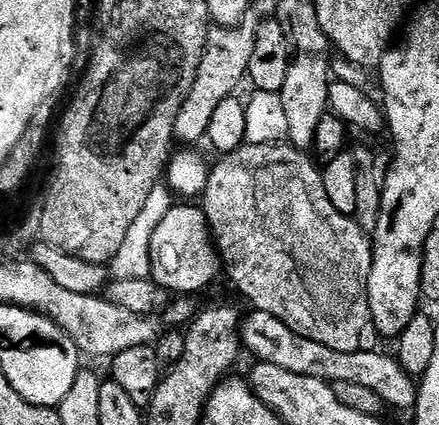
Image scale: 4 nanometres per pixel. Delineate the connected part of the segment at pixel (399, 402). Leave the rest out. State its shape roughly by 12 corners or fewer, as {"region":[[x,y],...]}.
{"region":[[251,310],[241,346],[258,363],[333,385],[361,384],[385,406],[416,408],[395,356],[331,350]]}

